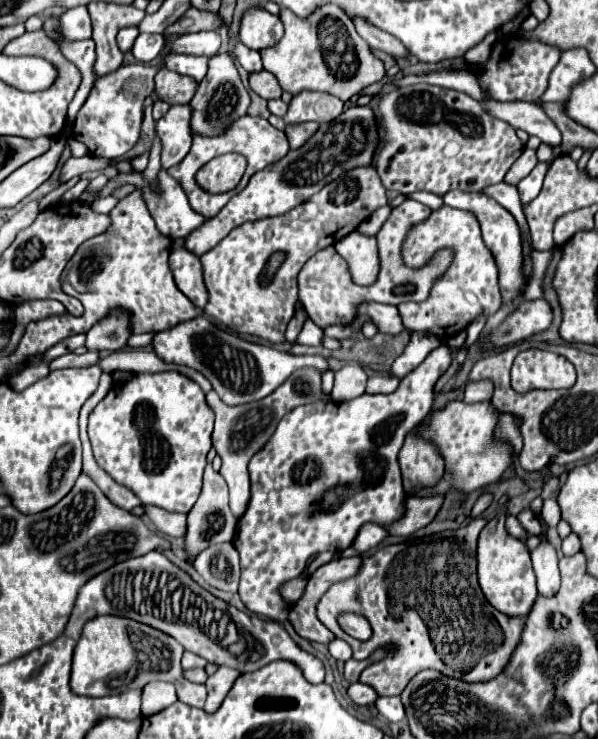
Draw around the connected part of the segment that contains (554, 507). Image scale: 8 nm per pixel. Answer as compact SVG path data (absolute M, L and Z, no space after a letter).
M548 498L548 500L544 500L544 506L542 506L542 516L544 516L544 520L546 520L546 524L548 524L548 540L554 544L554 548L558 550L558 554L560 554L560 536L556 534L556 524L560 522L560 510L558 510L558 504L556 504L556 500L554 498Z

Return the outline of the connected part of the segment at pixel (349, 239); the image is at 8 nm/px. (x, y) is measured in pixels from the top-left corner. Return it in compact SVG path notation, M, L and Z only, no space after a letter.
M352 232L344 240L336 242L334 248L350 264L350 272L356 284L360 286L374 284L380 270L376 238L368 238L358 232Z

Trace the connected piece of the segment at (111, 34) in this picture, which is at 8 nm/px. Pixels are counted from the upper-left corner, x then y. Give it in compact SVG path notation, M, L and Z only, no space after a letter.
M88 2L88 12L92 18L92 40L96 44L96 76L104 76L122 66L122 52L116 44L116 34L120 28L130 24L140 24L146 16L144 10L134 8L132 4L110 4L110 2Z

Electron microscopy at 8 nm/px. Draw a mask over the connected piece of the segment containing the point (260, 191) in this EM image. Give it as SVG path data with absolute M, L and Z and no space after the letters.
M368 106L348 108L336 120L320 124L316 134L308 140L308 144L300 146L298 150L290 150L278 162L256 172L248 182L248 186L236 196L232 196L232 200L226 204L224 210L218 212L218 216L204 220L202 226L198 226L184 238L184 248L196 256L202 256L208 250L212 250L230 230L244 224L246 220L258 220L290 212L294 206L302 204L312 194L320 192L324 184L336 180L346 170L370 164L376 148L378 148L378 124L374 120L374 112Z

